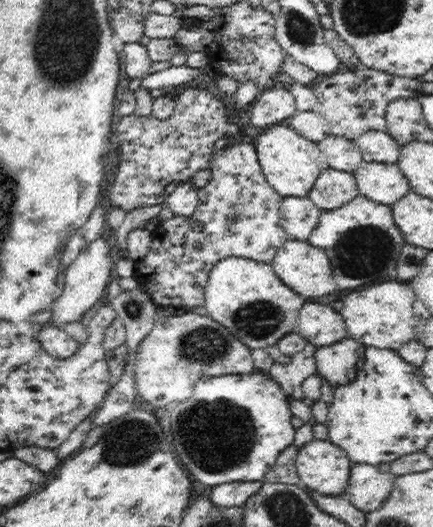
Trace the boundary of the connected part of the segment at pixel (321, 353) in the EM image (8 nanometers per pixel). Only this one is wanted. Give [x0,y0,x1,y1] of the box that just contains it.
[315,336,360,387]

